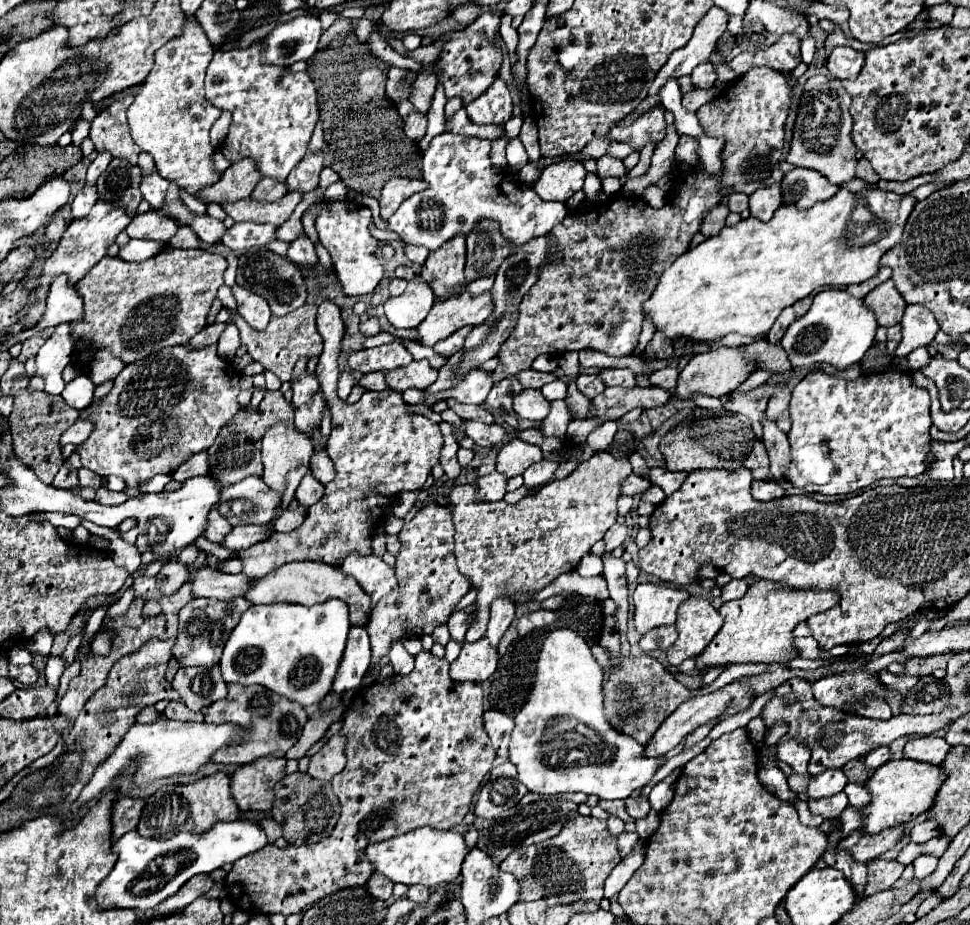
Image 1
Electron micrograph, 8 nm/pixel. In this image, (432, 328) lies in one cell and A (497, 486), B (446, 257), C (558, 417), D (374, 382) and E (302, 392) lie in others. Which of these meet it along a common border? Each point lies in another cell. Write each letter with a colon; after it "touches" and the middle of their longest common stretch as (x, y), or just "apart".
A: apart
B: touches (450, 295)
C: apart
D: apart
E: apart

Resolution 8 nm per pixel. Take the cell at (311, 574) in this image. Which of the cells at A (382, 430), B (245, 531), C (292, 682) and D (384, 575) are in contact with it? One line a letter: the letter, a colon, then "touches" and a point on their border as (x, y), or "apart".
A: touches (293, 561)
B: apart
C: touches (310, 605)
D: touches (357, 584)

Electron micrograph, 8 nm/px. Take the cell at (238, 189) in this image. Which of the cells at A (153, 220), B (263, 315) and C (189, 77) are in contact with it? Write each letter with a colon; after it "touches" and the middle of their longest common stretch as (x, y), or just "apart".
A: apart
B: apart
C: touches (209, 185)

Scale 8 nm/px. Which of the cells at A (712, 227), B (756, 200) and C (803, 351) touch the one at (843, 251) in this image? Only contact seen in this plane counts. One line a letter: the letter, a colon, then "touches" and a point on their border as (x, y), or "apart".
A: touches (717, 233)
B: touches (769, 219)
C: touches (837, 286)

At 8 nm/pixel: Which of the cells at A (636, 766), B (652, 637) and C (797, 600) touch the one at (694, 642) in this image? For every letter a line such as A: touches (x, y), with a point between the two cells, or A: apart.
A: apart
B: touches (676, 638)
C: touches (715, 633)

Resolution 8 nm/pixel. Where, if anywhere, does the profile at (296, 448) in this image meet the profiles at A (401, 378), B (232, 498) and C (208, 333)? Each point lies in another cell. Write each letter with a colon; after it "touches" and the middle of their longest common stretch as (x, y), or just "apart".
A: apart
B: touches (275, 492)
C: apart

